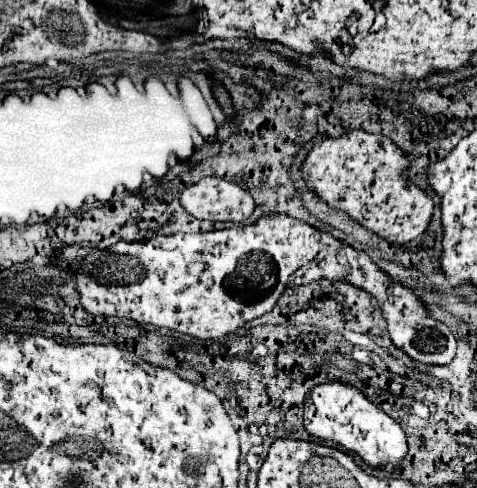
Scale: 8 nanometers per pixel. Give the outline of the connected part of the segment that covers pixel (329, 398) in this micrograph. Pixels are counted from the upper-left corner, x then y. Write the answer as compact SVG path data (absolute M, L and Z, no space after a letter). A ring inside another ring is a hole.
M326 382L312 390L304 402L304 430L320 440L334 442L344 450L358 454L368 466L386 466L398 468L404 460L408 446L404 430L394 422L384 410L372 404L358 388L346 386L342 382Z

